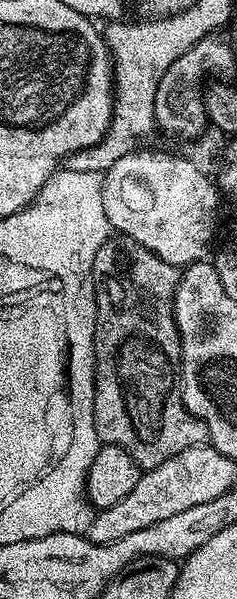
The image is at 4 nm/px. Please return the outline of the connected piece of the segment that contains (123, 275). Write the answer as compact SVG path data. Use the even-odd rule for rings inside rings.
M112 235L97 251L97 259L93 259L93 283L95 284L95 430L100 442L105 445L119 445L138 463L140 470L146 471L165 463L165 459L173 459L173 455L181 455L181 451L189 451L189 447L208 444L207 428L199 417L193 416L183 406L183 387L179 383L179 332L175 322L175 292L179 286L180 270L176 266L165 263L153 251L141 247L133 239L122 235Z

